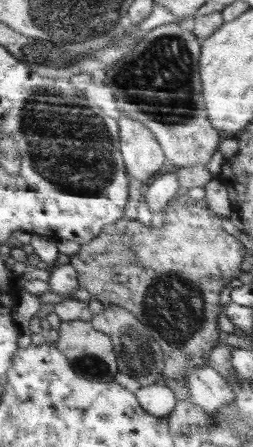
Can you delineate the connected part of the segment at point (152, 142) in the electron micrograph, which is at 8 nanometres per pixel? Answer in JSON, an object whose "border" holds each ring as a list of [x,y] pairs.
{"border":[[[120,115],[120,143],[128,175],[146,181],[166,163],[163,148],[143,123],[128,115]]]}

